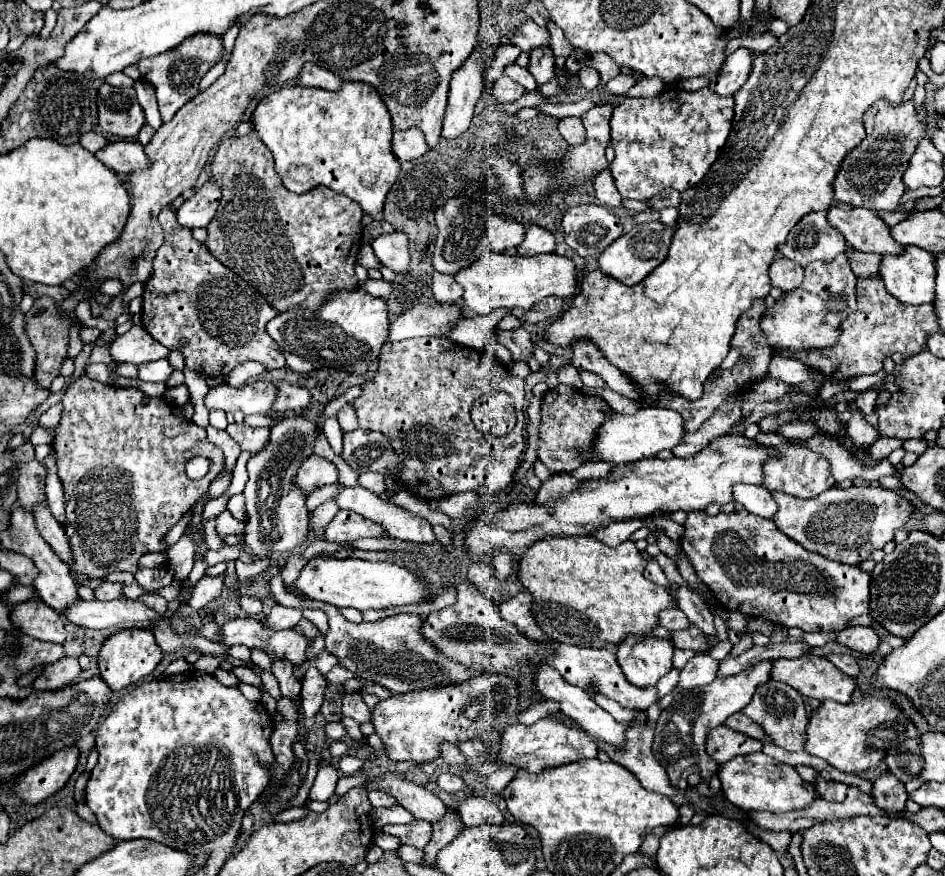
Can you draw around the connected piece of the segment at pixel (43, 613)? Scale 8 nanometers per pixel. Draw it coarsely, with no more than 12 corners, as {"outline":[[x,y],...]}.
{"outline":[[24,601],[12,625],[34,639],[64,643],[64,619],[48,605]]}

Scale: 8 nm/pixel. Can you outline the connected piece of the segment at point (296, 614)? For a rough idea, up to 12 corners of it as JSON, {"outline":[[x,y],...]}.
{"outline":[[274,605],[264,617],[272,631],[294,627],[302,619],[300,609]]}

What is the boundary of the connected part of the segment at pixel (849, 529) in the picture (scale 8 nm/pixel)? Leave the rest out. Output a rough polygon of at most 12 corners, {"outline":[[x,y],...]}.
{"outline":[[882,487],[820,497],[772,491],[772,521],[848,565],[892,541],[914,511]]}

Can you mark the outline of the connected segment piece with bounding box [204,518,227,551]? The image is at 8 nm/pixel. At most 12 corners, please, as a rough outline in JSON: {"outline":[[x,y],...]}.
{"outline":[[216,518],[205,524],[209,549],[218,551],[227,545],[216,533]]}

